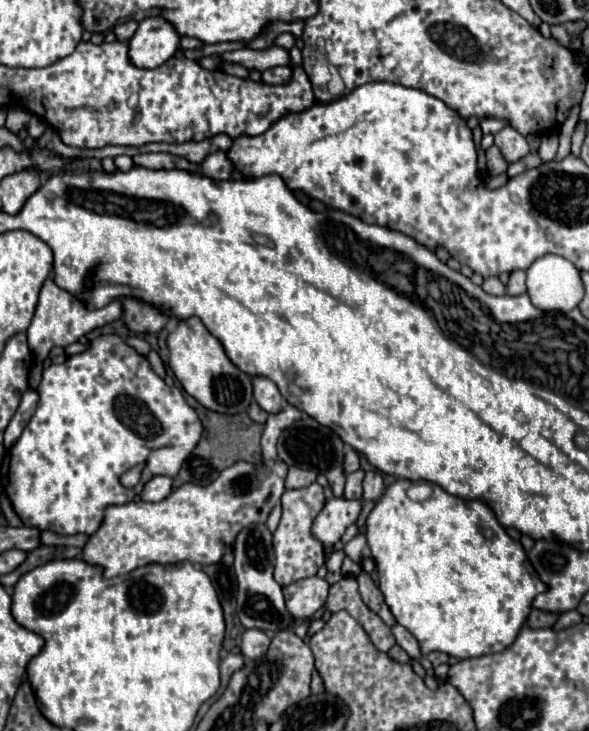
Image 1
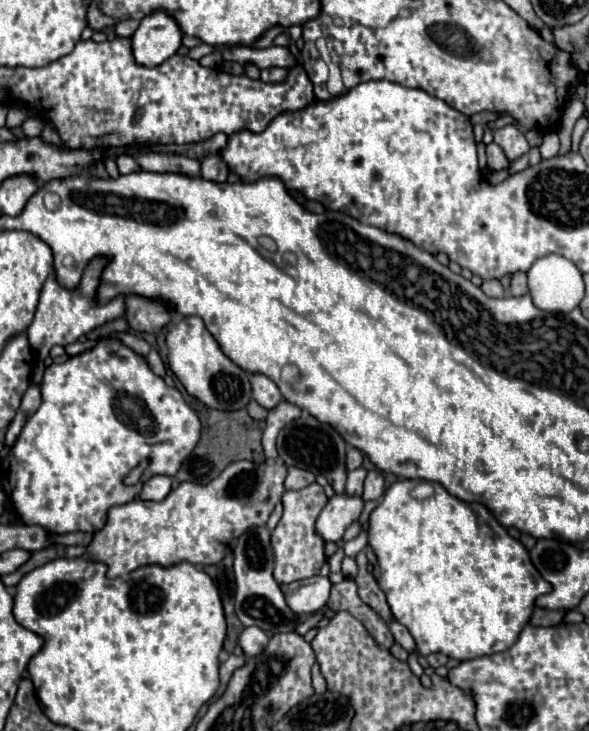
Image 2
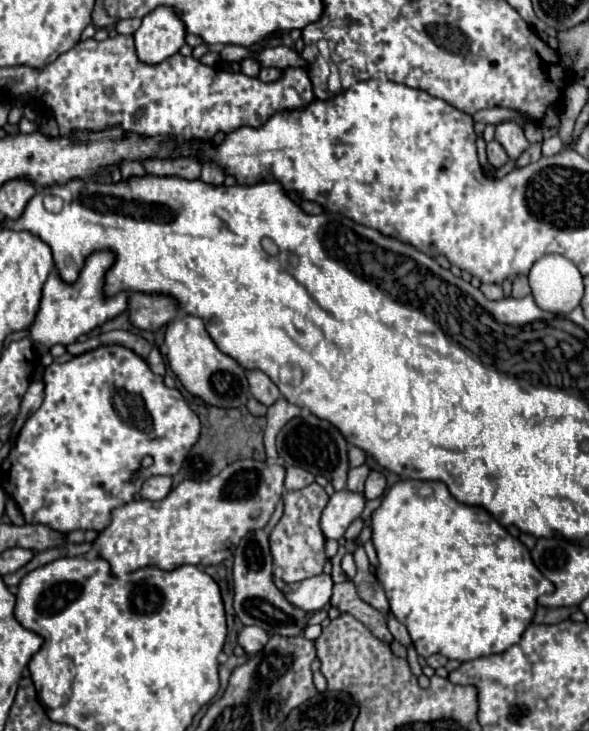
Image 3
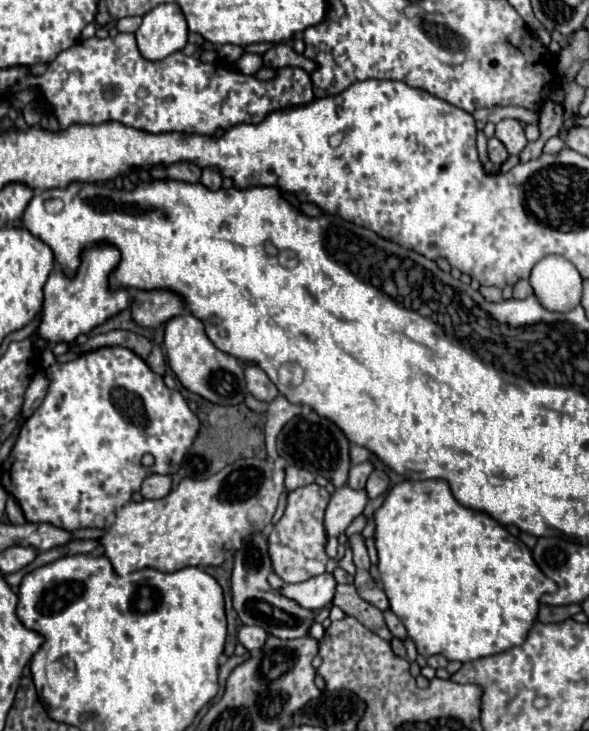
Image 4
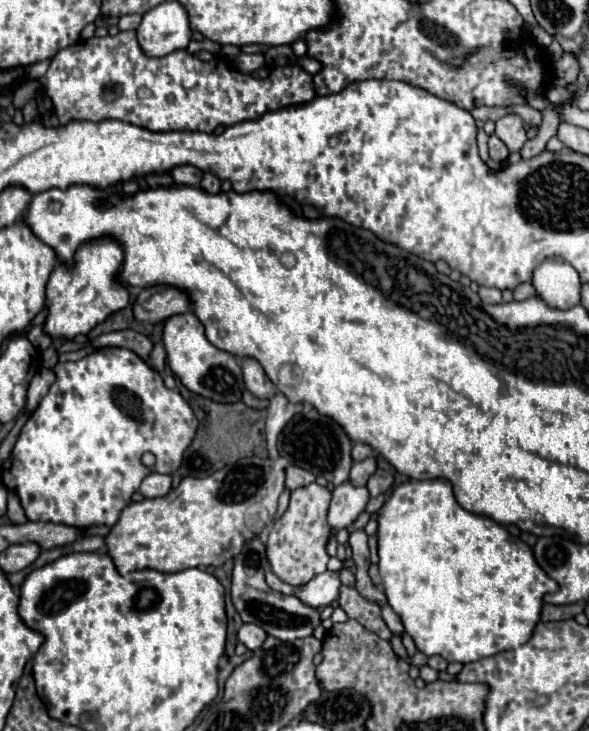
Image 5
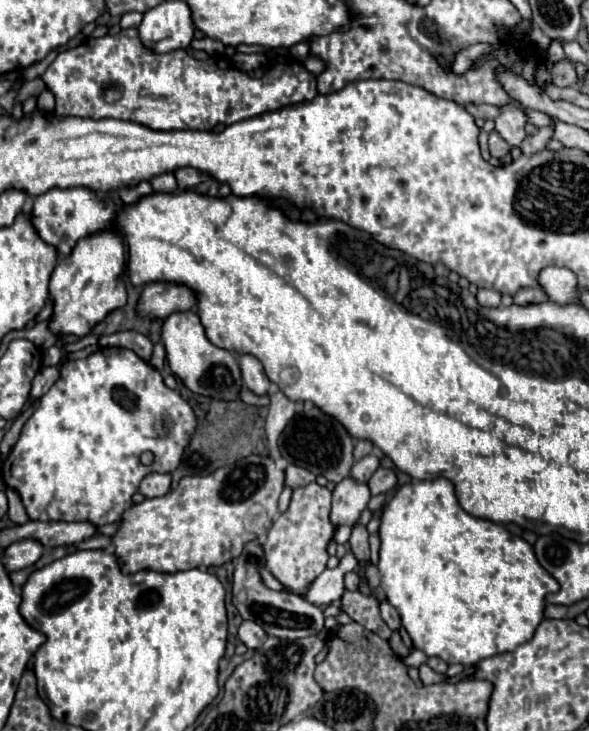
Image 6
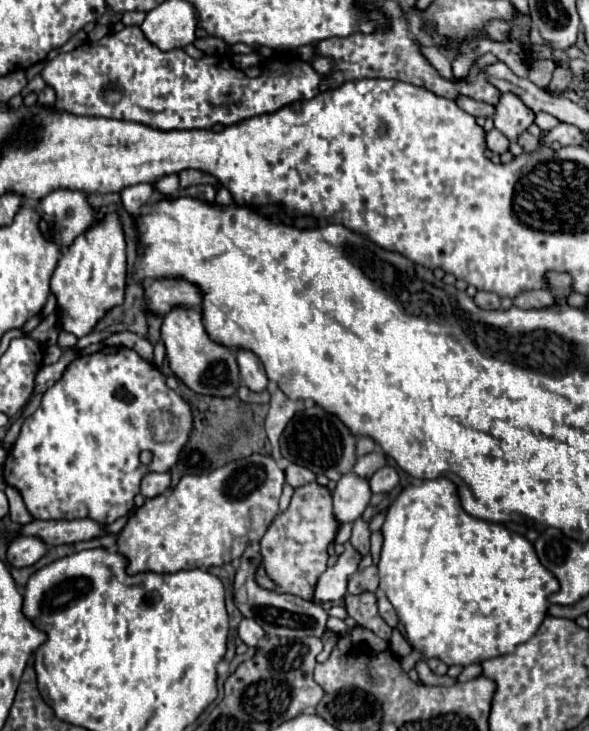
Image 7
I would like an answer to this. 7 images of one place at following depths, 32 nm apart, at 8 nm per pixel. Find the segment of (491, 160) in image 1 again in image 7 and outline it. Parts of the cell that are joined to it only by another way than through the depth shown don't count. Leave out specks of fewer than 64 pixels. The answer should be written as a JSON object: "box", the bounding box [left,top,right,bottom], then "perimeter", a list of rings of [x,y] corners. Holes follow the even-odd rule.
{"box":[486,128,508,154],"perimeter":[[[492,128],[488,134],[486,134],[486,140],[488,140],[488,148],[494,152],[494,154],[504,154],[508,150],[508,138],[498,130],[498,128]]]}

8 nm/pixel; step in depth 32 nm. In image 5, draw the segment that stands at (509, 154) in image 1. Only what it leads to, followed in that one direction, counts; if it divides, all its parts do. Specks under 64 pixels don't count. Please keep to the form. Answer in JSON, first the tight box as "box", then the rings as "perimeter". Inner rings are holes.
{"box":[496,114,526,152],"perimeter":[[[506,114],[496,120],[496,136],[504,140],[510,152],[518,152],[526,142],[526,128],[524,120],[518,114]]]}

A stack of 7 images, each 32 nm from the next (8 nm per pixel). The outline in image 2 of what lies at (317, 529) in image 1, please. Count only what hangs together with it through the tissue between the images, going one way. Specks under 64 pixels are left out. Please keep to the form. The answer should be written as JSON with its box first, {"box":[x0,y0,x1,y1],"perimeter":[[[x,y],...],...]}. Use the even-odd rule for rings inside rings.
{"box":[316,492,364,542],"perimeter":[[[346,492],[334,494],[320,512],[320,518],[316,522],[320,536],[326,542],[330,540],[338,542],[344,536],[344,530],[350,526],[350,522],[358,520],[362,508],[364,508],[362,496],[350,496]]]}

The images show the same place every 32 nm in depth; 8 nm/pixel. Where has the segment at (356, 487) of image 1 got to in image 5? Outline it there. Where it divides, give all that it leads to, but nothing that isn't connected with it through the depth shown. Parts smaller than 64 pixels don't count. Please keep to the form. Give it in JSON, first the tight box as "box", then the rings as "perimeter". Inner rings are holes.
{"box":[350,456,376,486],"perimeter":[[[368,456],[366,460],[356,462],[356,464],[352,466],[352,470],[350,470],[350,480],[352,480],[352,484],[364,486],[364,484],[368,482],[368,478],[374,474],[374,470],[376,470],[376,456]]]}

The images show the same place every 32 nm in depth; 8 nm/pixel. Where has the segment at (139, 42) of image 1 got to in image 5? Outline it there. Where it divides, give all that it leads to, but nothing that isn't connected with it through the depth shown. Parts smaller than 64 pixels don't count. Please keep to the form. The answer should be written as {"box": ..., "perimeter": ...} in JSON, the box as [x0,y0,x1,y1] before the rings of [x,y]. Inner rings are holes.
{"box":[138,2,192,56],"perimeter":[[[162,2],[144,14],[138,40],[148,56],[166,56],[190,44],[192,28],[188,12],[180,2]]]}

